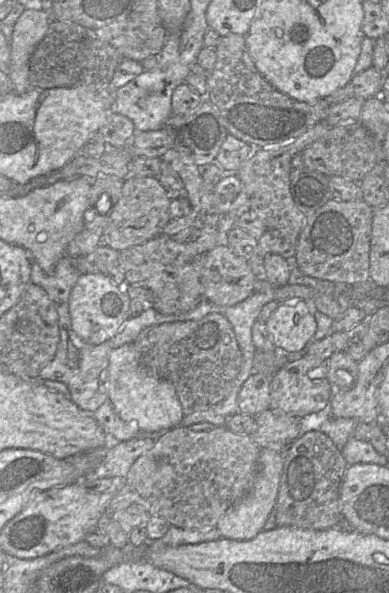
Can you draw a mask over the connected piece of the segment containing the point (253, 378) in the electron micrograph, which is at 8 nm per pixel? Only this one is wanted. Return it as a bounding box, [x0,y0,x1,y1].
[237,373,271,417]

